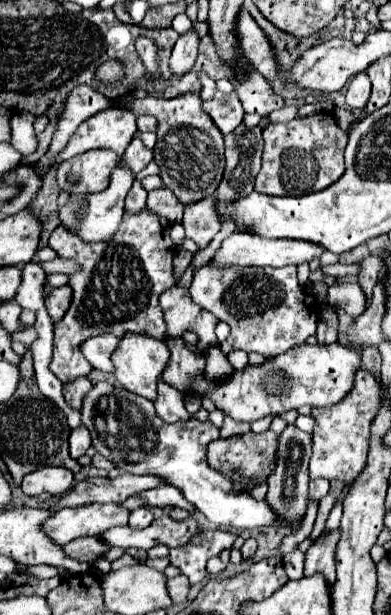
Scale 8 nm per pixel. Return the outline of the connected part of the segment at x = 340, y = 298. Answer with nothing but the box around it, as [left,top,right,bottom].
[328,282,366,316]

